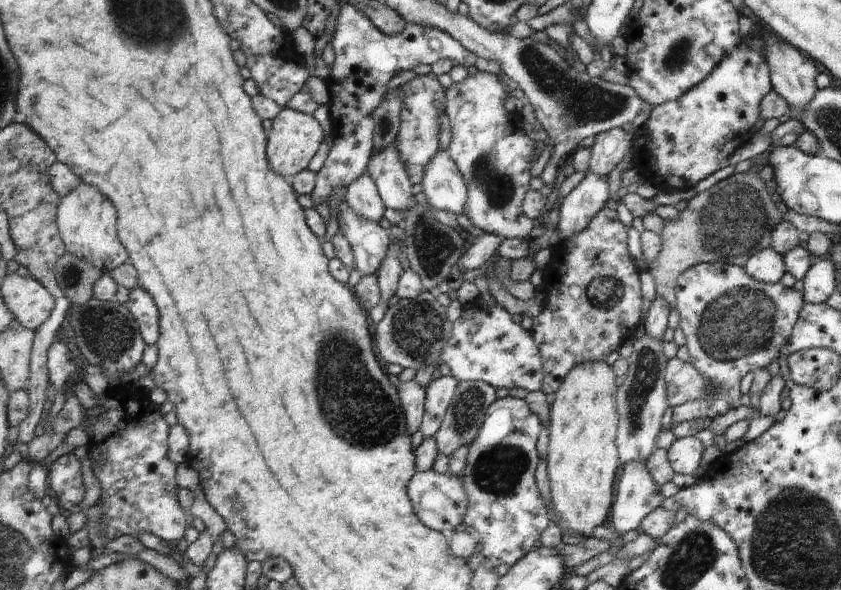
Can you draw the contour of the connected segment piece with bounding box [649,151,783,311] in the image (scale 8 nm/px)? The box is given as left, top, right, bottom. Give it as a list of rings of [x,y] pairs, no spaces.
[[[767,151],[750,159],[752,167],[748,173],[732,175],[709,190],[698,193],[684,210],[682,221],[669,222],[663,235],[664,251],[649,271],[656,278],[657,296],[666,297],[672,311],[678,304],[680,277],[692,265],[724,261],[743,267],[758,252],[771,246],[774,228],[783,220],[783,214],[777,209],[772,195],[768,194],[764,180],[759,177],[769,154],[770,151]]]

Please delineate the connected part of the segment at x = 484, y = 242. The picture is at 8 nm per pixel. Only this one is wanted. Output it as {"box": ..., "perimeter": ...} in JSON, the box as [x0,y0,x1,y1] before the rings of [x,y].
{"box":[459,233,506,273],"perimeter":[[[484,233],[473,242],[465,256],[459,260],[459,270],[464,273],[467,270],[474,270],[474,268],[482,268],[490,258],[499,255],[500,248],[506,240],[500,234]]]}

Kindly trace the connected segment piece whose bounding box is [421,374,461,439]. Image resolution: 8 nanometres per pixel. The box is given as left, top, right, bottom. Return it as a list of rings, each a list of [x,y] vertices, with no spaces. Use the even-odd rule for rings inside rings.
[[[450,374],[432,380],[428,387],[427,411],[421,431],[424,438],[436,437],[443,427],[448,409],[455,399],[461,380]]]

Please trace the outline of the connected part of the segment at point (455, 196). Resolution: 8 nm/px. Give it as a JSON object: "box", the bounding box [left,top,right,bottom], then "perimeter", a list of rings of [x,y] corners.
{"box":[420,149,469,215],"perimeter":[[[440,149],[428,164],[424,183],[420,188],[436,209],[456,215],[465,214],[469,191],[458,164],[451,158],[450,149]]]}

